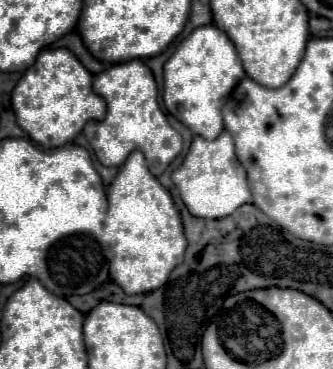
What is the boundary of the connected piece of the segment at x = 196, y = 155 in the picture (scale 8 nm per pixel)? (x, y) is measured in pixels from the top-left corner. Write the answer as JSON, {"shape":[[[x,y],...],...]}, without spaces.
{"shape":[[[222,131],[214,141],[194,137],[182,167],[172,173],[172,183],[176,185],[190,215],[198,219],[224,219],[244,203],[252,203],[252,193],[246,183],[246,171],[234,155],[234,139],[228,131]]]}

